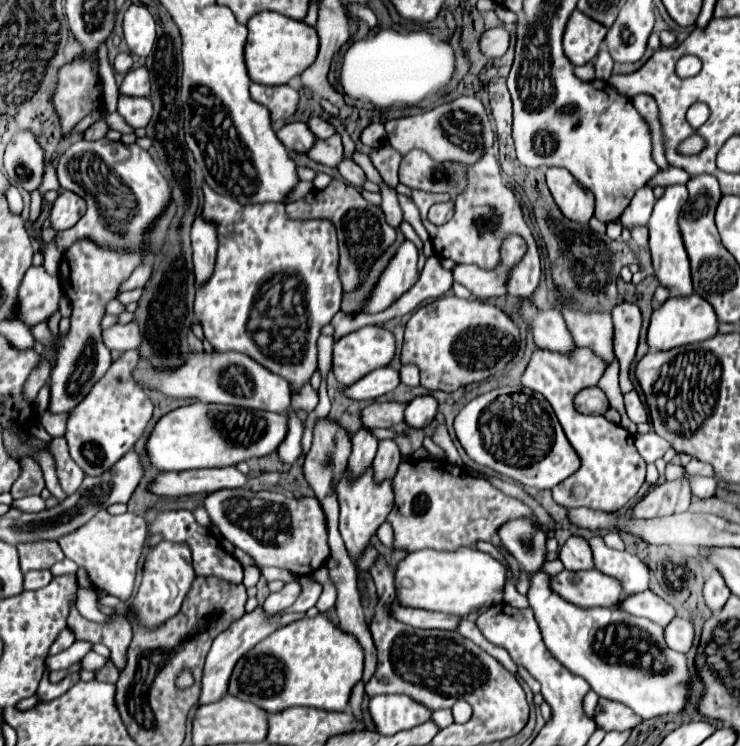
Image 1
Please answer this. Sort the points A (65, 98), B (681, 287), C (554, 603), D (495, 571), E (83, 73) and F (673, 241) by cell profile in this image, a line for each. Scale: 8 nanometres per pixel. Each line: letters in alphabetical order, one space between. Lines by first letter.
A E
B F
C
D

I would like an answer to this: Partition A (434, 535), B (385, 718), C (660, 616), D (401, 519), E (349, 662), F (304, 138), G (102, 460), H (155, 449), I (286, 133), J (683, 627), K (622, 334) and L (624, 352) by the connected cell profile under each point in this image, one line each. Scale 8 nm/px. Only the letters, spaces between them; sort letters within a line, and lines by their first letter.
A D
B
C
E
F I
G
H
J
K L

